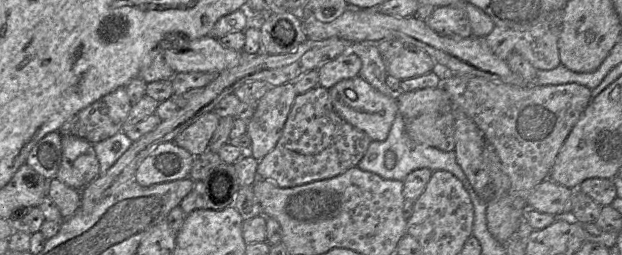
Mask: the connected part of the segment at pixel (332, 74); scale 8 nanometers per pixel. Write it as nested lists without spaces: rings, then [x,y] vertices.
[[[347,52],[318,69],[320,86],[330,89],[338,82],[360,75],[362,61],[353,52]]]

